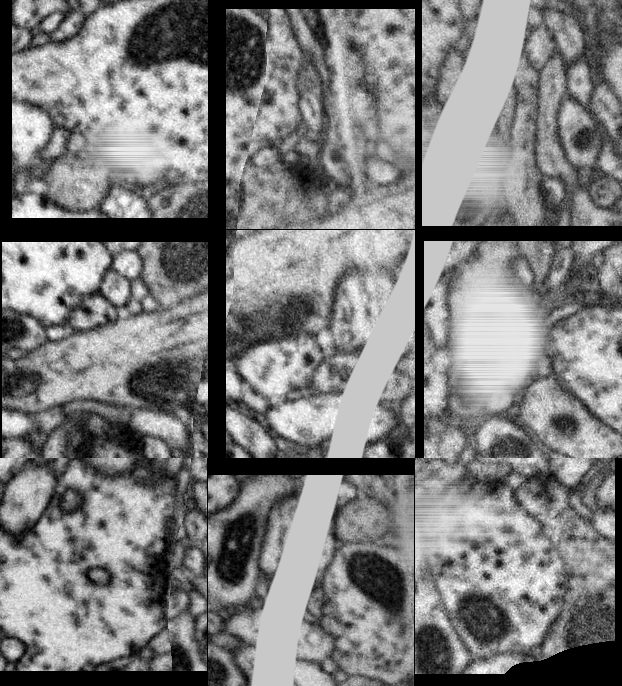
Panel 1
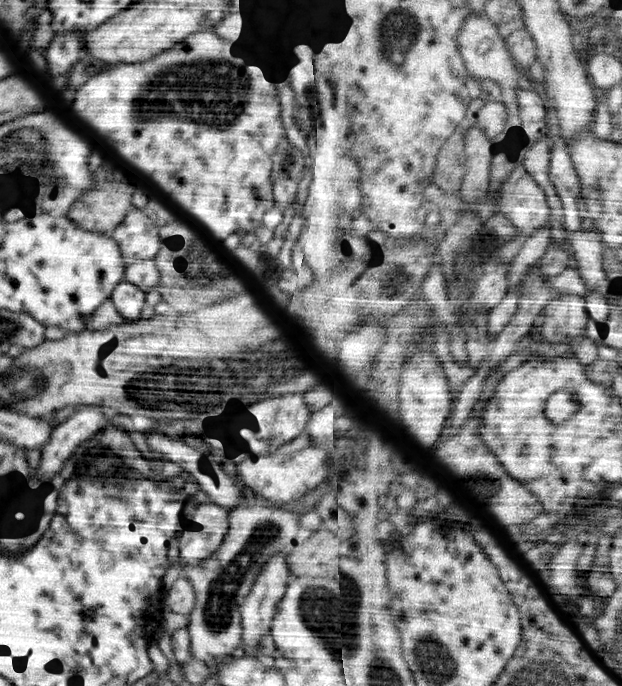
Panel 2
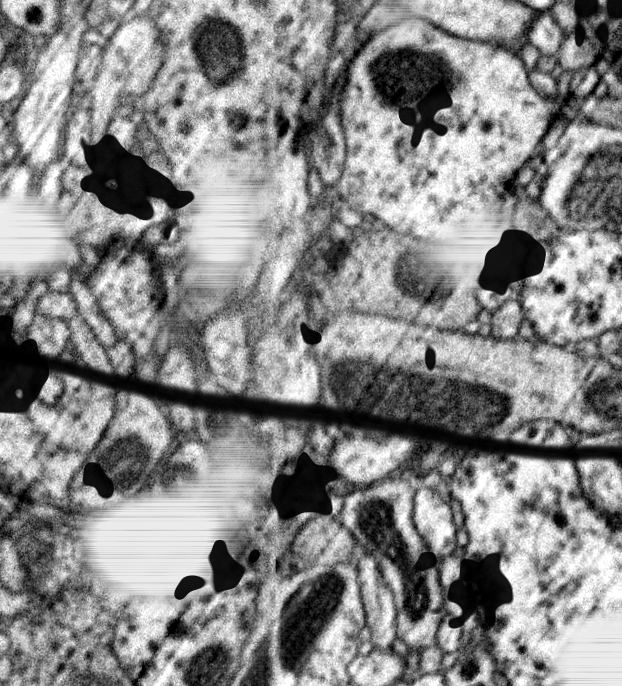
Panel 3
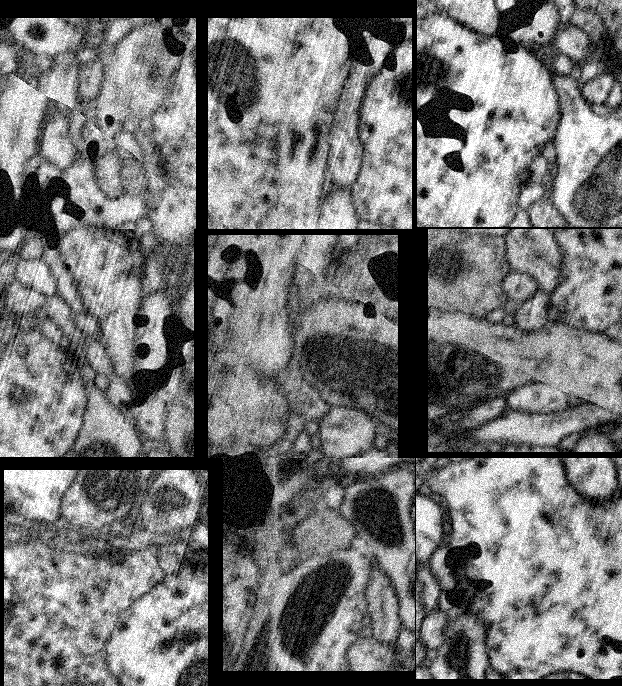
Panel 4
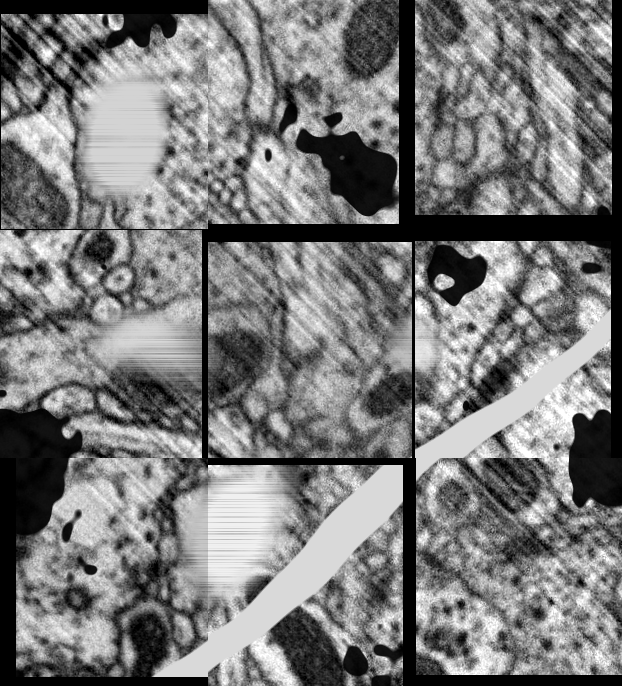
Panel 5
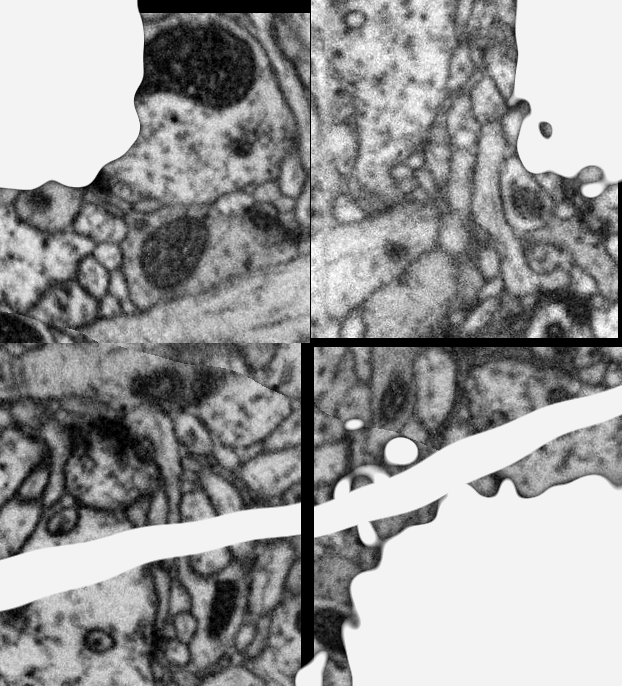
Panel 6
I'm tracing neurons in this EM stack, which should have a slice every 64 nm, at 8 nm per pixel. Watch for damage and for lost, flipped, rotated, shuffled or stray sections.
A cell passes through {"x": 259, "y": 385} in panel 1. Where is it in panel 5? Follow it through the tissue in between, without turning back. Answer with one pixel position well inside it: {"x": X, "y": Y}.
{"x": 229, "y": 432}

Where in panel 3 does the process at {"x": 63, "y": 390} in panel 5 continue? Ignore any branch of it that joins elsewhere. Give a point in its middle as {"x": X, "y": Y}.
{"x": 546, "y": 437}

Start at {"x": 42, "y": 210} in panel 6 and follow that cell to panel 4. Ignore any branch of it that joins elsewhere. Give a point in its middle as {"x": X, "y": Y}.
{"x": 543, "y": 216}

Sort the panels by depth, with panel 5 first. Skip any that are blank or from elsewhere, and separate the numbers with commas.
5, 4, 3, 2, 1, 6

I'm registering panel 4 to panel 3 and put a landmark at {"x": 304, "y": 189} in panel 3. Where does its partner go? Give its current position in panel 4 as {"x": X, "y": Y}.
{"x": 315, "y": 203}

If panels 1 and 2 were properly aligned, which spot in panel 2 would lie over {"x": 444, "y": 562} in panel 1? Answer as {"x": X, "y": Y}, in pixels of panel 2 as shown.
{"x": 405, "y": 606}

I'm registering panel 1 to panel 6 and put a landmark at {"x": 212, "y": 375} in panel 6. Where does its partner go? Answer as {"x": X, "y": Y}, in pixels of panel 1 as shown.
{"x": 238, "y": 326}

